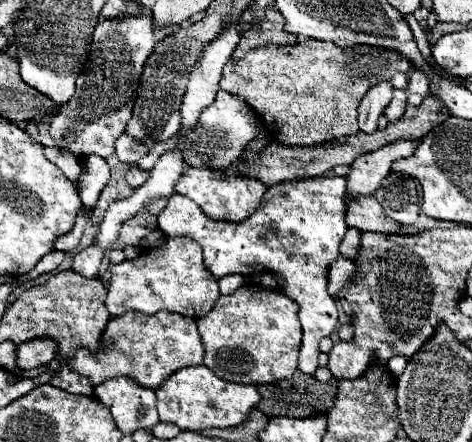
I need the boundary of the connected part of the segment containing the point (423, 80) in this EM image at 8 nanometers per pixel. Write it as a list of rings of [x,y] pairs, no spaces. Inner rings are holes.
[[[420,69],[412,71],[408,77],[410,77],[410,83],[406,87],[408,105],[420,105],[430,95],[430,81],[428,81],[426,73]]]

